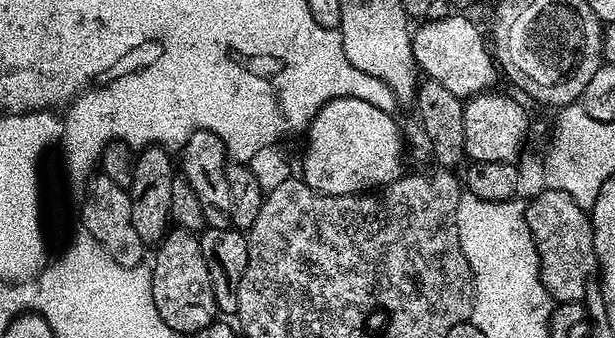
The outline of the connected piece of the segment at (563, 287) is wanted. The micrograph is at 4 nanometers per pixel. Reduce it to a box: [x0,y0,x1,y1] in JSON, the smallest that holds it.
[527,189,599,303]

